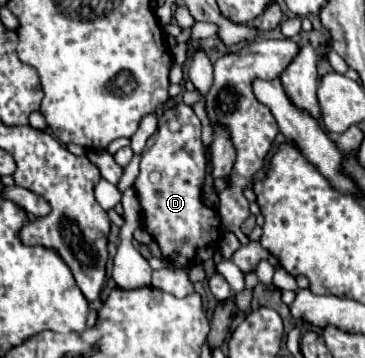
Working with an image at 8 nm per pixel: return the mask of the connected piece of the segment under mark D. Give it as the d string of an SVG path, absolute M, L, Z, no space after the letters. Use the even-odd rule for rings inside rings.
M178 103L162 113L158 119L156 133L146 141L140 161L140 175L134 181L134 189L142 207L144 229L152 235L162 251L162 259L168 263L166 269L152 273L152 287L184 297L194 293L194 285L188 279L188 267L194 263L200 247L210 247L220 239L220 221L214 209L202 203L202 185L206 177L206 153L200 139L200 119L192 107ZM168 123L180 123L180 129L172 133Z

